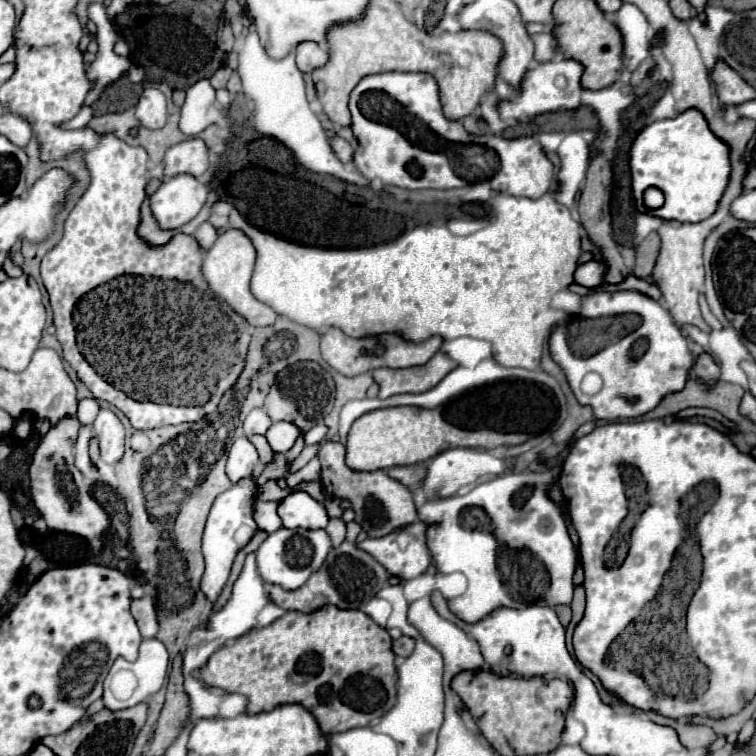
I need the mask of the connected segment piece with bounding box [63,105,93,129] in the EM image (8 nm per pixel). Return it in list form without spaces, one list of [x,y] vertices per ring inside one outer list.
[[[83,107],[81,111],[79,111],[79,115],[73,119],[73,121],[69,121],[69,123],[65,123],[63,127],[65,129],[77,129],[77,127],[85,127],[89,121],[91,121],[91,117],[93,117],[93,111],[91,111],[91,107]]]

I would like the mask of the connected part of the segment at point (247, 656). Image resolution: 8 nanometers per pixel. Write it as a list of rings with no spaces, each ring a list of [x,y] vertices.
[[[323,607],[305,615],[299,611],[287,611],[283,617],[263,629],[251,629],[233,645],[225,645],[211,655],[201,669],[201,681],[209,687],[219,687],[227,693],[239,693],[247,697],[247,713],[255,715],[269,711],[277,705],[297,703],[303,705],[319,723],[323,735],[341,733],[355,727],[367,727],[373,719],[385,715],[395,699],[395,653],[391,651],[389,633],[379,627],[363,611],[341,611],[337,607]]]

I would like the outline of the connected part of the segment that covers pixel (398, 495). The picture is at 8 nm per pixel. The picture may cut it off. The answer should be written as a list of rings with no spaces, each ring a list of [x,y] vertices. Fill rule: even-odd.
[[[323,443],[317,457],[321,459],[323,489],[327,491],[327,495],[339,497],[351,503],[351,509],[355,511],[355,523],[359,523],[369,537],[385,537],[391,531],[417,521],[417,507],[413,503],[411,491],[399,481],[391,479],[385,471],[361,473],[361,471],[349,469],[345,465],[345,449],[341,443]]]

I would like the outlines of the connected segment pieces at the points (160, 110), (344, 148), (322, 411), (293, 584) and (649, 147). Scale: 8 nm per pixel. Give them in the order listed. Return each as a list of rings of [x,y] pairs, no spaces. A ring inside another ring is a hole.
[[[147,87],[137,103],[137,119],[143,127],[147,129],[161,129],[167,123],[167,105],[165,105],[165,95],[155,89]]]
[[[333,137],[331,147],[333,147],[335,155],[341,159],[341,163],[351,163],[353,161],[353,147],[343,137]]]
[[[297,361],[277,373],[275,383],[265,399],[265,409],[273,421],[291,421],[303,433],[313,425],[323,421],[325,415],[333,409],[335,401],[335,383],[333,377],[315,361]]]
[[[281,527],[275,533],[271,533],[255,553],[259,577],[265,583],[281,585],[287,591],[297,589],[309,579],[309,575],[315,569],[319,569],[323,565],[329,549],[331,549],[331,539],[325,529],[311,531],[311,529],[285,529],[285,527]]]
[[[697,109],[679,113],[673,119],[655,121],[645,127],[629,149],[631,191],[637,211],[645,211],[659,219],[697,223],[715,213],[717,203],[729,183],[729,147],[721,143],[705,123]],[[657,187],[665,195],[665,205],[655,211],[643,207],[643,191]]]

